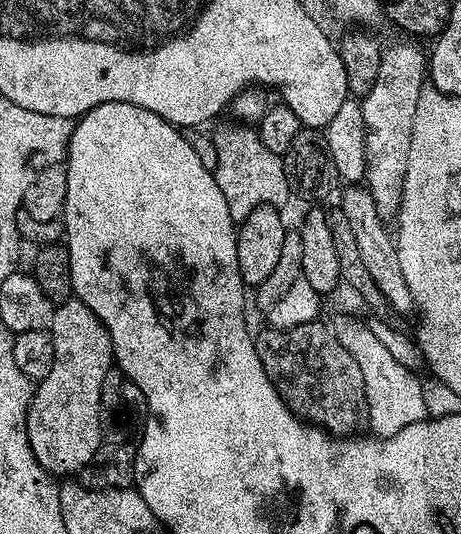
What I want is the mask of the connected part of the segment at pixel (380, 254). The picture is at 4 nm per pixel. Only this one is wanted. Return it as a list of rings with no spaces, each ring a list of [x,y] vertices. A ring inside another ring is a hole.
[[[362,184],[347,185],[341,191],[342,202],[340,209],[344,216],[348,216],[348,221],[352,224],[352,233],[356,236],[356,245],[360,248],[360,256],[364,260],[364,269],[372,275],[372,281],[376,288],[384,292],[384,300],[394,310],[395,315],[402,316],[415,309],[414,297],[408,288],[408,280],[404,280],[404,271],[400,268],[398,259],[398,248],[395,239],[388,231],[387,223],[376,216],[376,203],[372,200],[369,190]],[[346,189],[346,191],[344,191]]]

